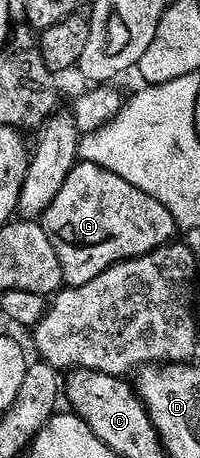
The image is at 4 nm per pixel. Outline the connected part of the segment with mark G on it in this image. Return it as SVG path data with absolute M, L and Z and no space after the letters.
M78 161L71 176L67 176L40 224L47 232L47 240L51 240L51 248L55 248L55 256L59 256L66 287L91 284L107 268L170 245L179 234L171 212L159 200L139 192L115 172L83 161Z

